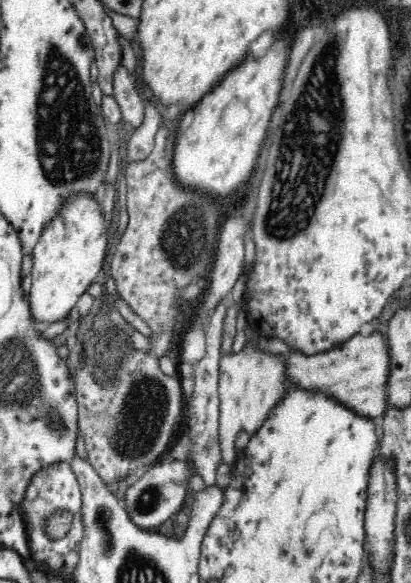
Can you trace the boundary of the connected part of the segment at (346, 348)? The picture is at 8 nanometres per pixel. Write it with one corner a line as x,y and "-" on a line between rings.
371,333
367,337
356,334
326,352
304,356
300,352
285,354
287,359
288,385
315,386
315,389
334,393
339,401
346,402
356,413
367,414
368,418
384,415
389,407
391,349
387,337

